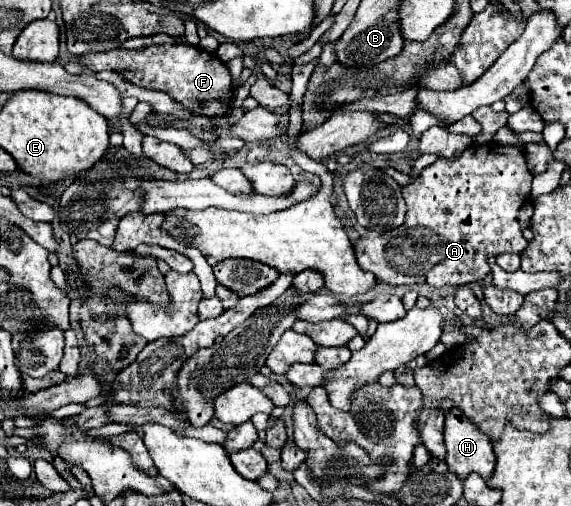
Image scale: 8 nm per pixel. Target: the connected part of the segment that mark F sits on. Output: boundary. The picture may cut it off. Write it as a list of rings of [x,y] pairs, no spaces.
[[[189,43],[151,45],[135,51],[119,47],[105,53],[81,55],[81,63],[91,71],[103,71],[103,69],[117,71],[123,79],[139,87],[165,91],[195,115],[213,117],[213,115],[227,115],[231,111],[233,89],[227,65],[221,59],[215,59],[213,55],[203,51],[201,47],[193,47]]]

